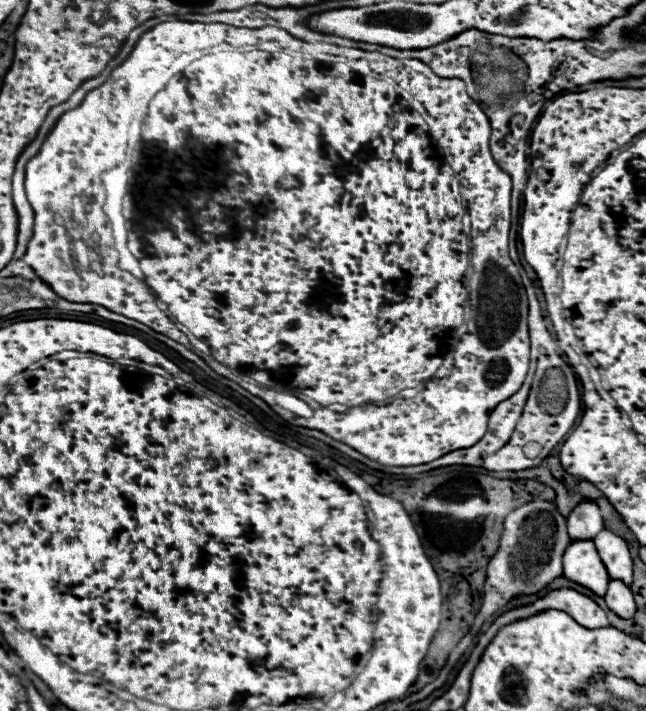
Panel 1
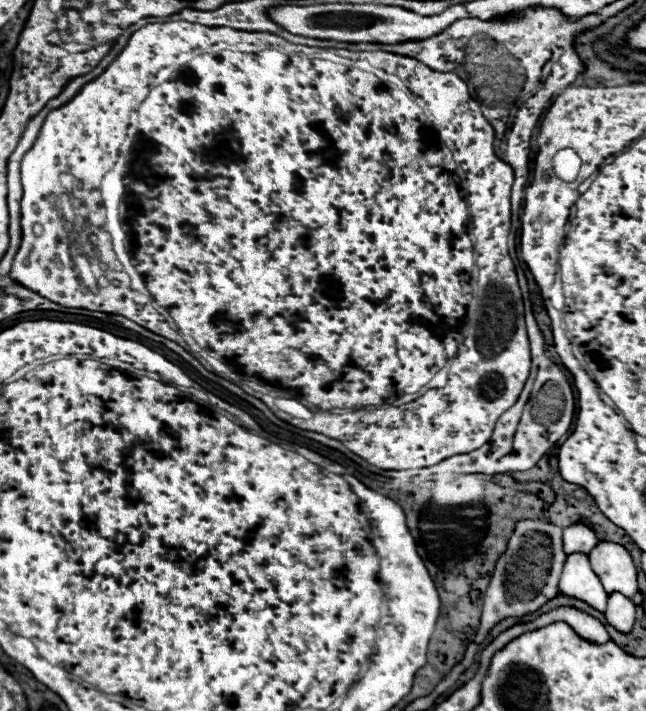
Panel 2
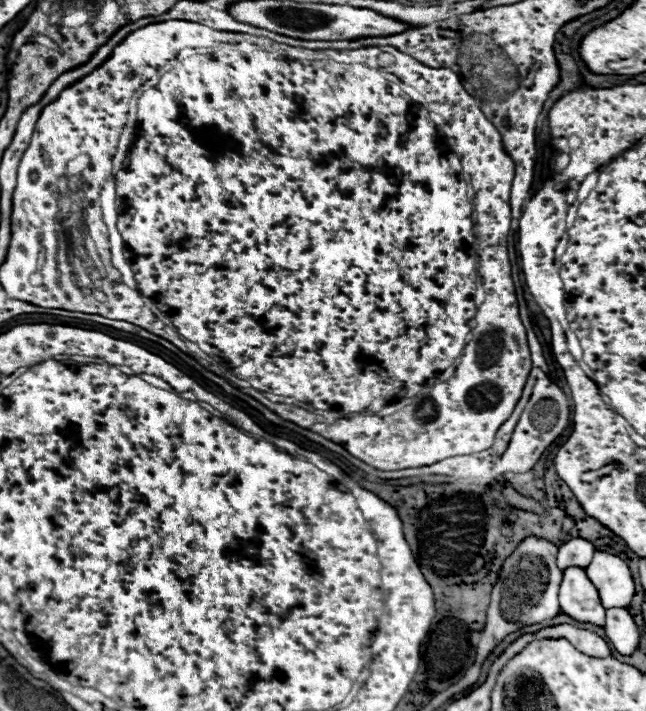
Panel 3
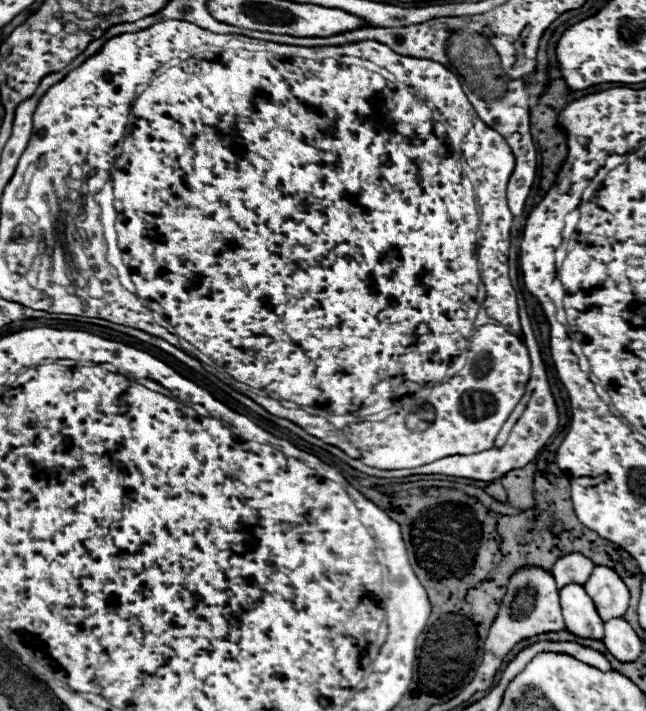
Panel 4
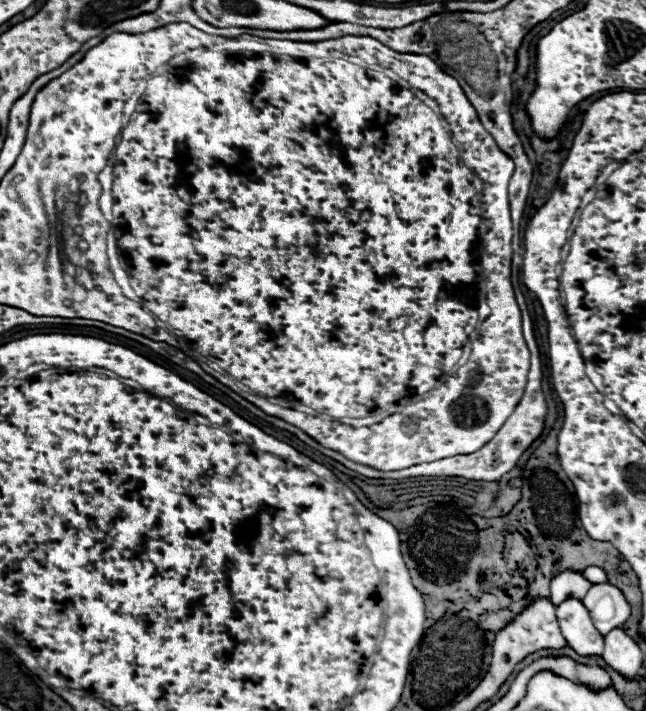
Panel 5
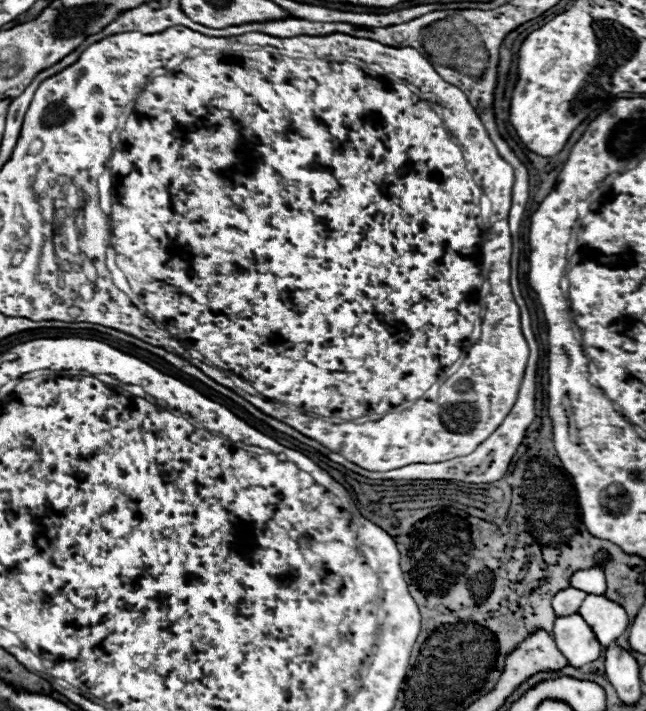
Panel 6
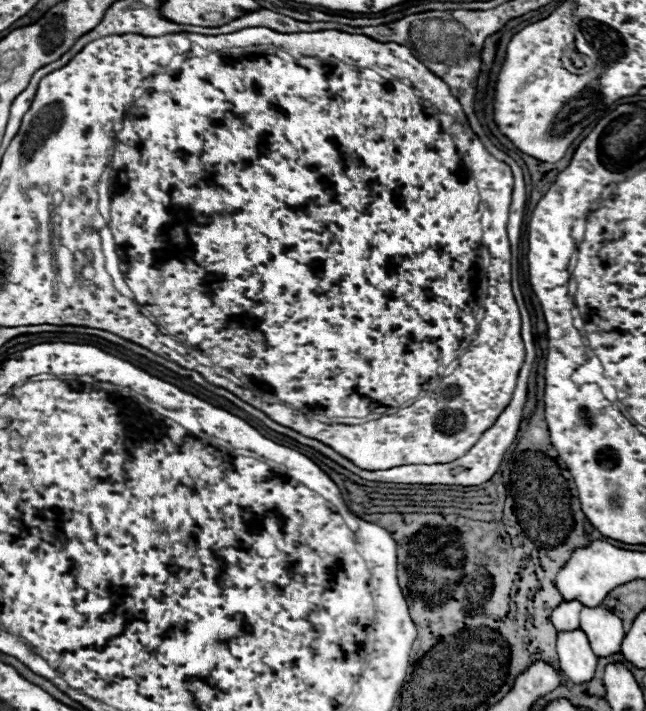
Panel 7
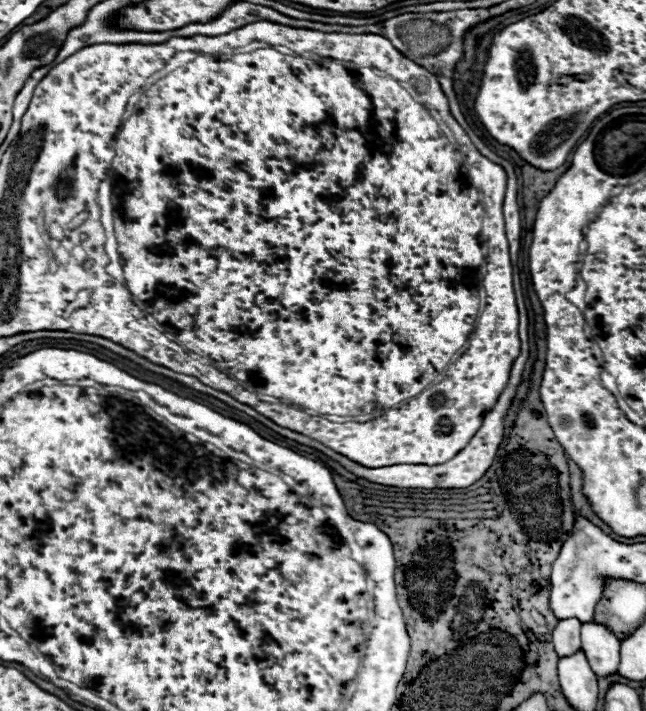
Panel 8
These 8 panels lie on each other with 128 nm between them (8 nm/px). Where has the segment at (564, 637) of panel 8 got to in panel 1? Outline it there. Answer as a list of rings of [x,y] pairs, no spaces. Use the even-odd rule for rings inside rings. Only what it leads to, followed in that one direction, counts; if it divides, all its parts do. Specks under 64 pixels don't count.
[[[582,500],[568,516],[568,534],[572,540],[594,538],[604,528],[604,520],[596,502]]]

